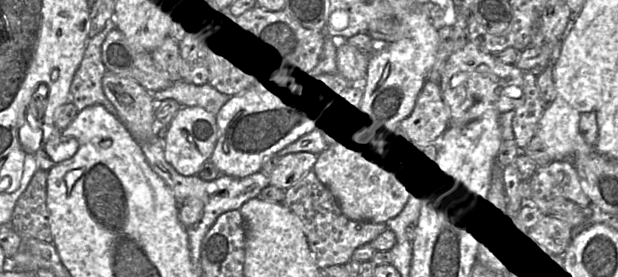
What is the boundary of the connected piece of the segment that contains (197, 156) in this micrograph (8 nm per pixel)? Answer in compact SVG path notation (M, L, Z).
M199 106L181 107L168 124L165 137L162 141L164 157L168 163L181 175L196 176L203 164L210 160L218 139L216 115Z

